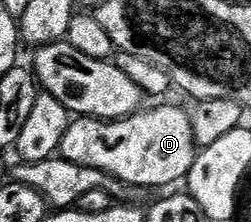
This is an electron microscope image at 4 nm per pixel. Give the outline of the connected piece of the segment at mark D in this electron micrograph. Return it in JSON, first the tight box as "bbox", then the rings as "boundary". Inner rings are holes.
{"bbox":[60,107,196,187],"boundary":[[[150,107],[139,109],[133,115],[126,115],[123,119],[96,119],[93,117],[78,117],[71,122],[70,127],[64,133],[62,145],[60,148],[61,158],[72,161],[76,165],[84,165],[92,169],[100,169],[104,174],[113,176],[114,179],[119,179],[127,187],[170,187],[173,183],[178,183],[187,178],[192,169],[192,165],[196,160],[196,144],[194,141],[194,124],[192,115],[189,110],[181,111],[178,107]]]}

